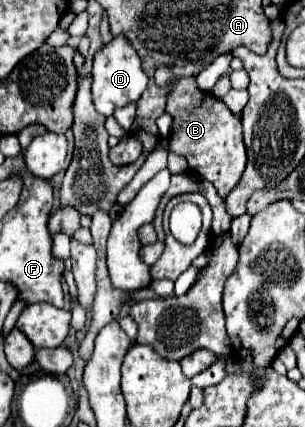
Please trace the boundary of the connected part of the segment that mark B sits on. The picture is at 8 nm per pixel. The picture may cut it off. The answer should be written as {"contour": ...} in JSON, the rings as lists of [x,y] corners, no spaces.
{"contour":[[[182,78],[172,84],[166,112],[174,116],[170,132],[170,150],[186,158],[188,166],[214,184],[220,198],[226,198],[238,184],[246,166],[246,148],[242,140],[242,124],[226,104],[208,92],[196,88],[194,78]]]}

